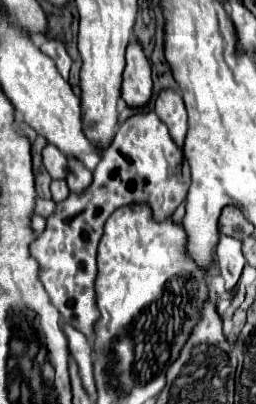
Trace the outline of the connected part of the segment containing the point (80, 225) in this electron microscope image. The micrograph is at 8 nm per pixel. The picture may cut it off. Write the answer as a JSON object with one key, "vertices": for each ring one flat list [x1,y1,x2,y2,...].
{"vertices":[[140,111,126,119,112,145,102,151,92,185,84,193,70,193,66,201,58,203,56,213,48,219,46,231,32,243,32,255,40,263,40,279,50,301,58,307,62,319,82,331,90,341,94,341,94,323,98,321,98,309,94,307,96,249,110,213,124,205,144,203,152,209,156,221,164,221,186,199,190,167,182,149,174,147,168,135,166,125,154,111]]}

